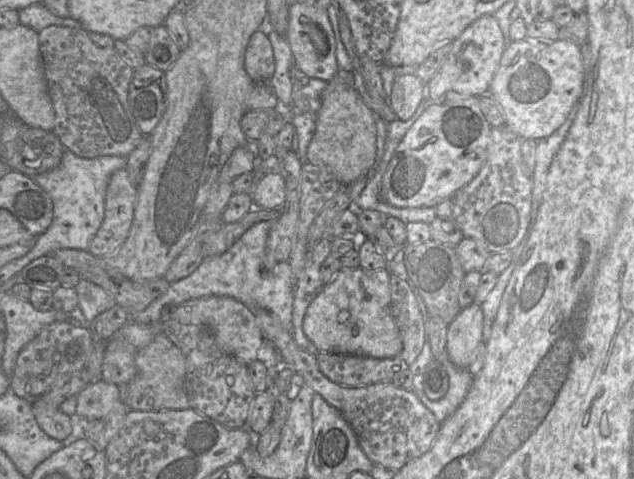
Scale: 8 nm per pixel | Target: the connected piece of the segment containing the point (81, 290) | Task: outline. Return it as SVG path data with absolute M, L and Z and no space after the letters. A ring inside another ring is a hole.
M81 278L75 286L75 290L78 297L78 307L88 322L116 304L112 295L87 279Z

